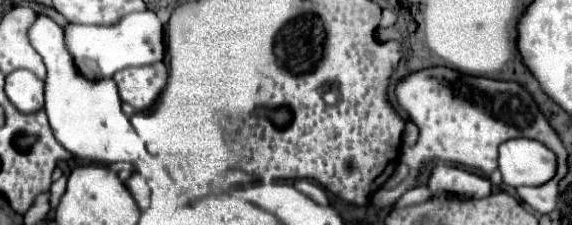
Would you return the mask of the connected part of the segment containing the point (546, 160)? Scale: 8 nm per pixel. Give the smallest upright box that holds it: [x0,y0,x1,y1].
[498,139,556,187]

